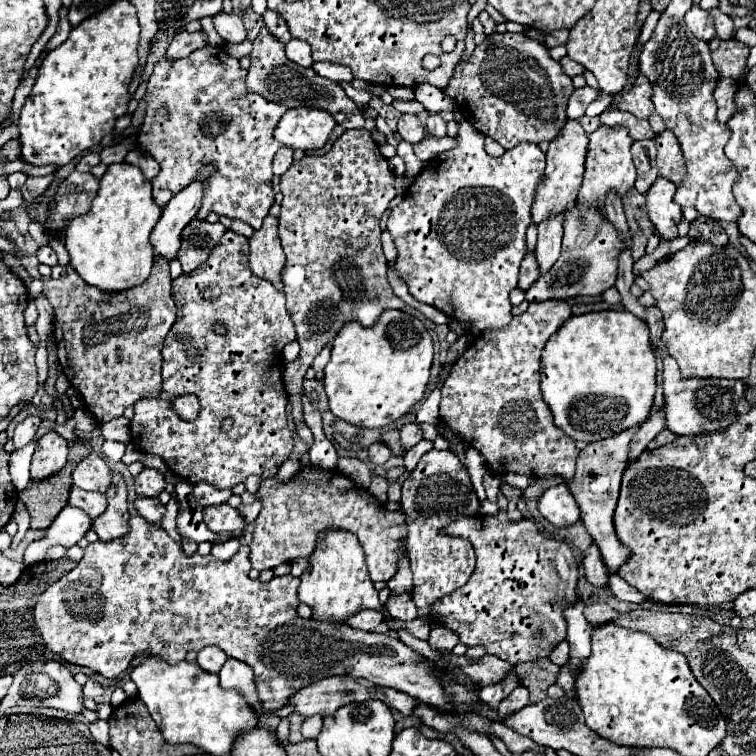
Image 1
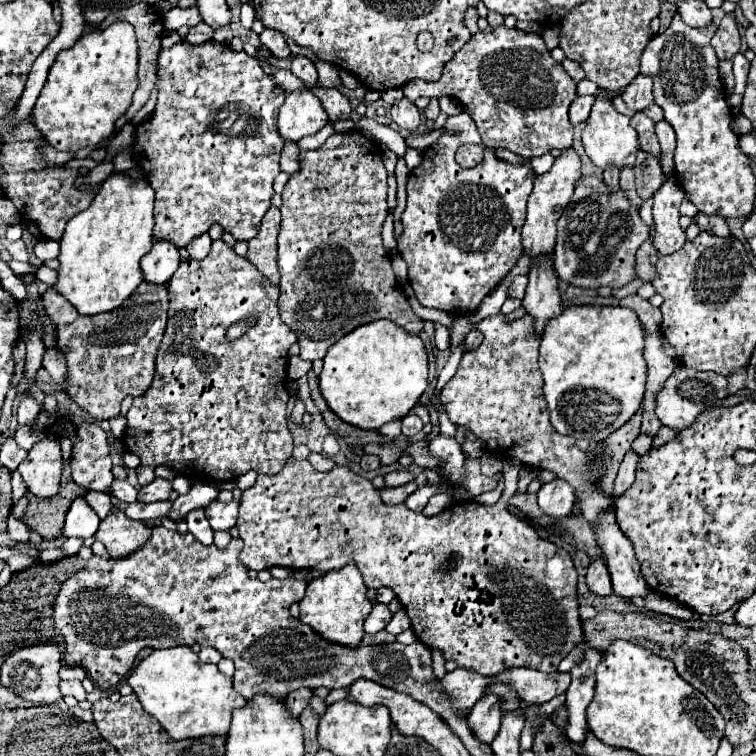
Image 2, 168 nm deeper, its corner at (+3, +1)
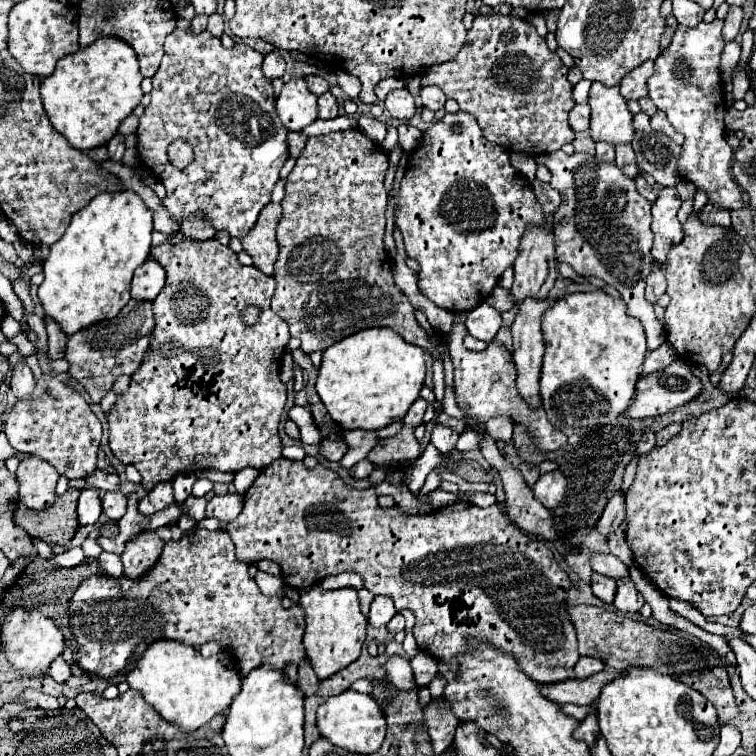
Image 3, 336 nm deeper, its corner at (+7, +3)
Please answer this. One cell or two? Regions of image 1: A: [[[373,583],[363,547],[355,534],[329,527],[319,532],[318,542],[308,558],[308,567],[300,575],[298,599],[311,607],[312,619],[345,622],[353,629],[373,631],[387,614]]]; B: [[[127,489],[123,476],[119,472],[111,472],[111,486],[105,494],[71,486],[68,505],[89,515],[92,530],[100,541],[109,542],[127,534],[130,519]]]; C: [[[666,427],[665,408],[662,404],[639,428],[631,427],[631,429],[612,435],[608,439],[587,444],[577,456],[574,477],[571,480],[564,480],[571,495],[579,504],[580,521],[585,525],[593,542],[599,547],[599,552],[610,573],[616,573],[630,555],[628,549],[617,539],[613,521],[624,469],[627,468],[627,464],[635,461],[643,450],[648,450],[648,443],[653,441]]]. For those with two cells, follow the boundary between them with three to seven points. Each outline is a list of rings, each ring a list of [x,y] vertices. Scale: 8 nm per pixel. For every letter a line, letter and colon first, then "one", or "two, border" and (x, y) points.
A: two, border (384, 615), (372, 608), (362, 608), (353, 612), (343, 621)
B: two, border (104, 494), (106, 507), (92, 520)
C: two, border (638, 428), (630, 438), (627, 459), (629, 462)

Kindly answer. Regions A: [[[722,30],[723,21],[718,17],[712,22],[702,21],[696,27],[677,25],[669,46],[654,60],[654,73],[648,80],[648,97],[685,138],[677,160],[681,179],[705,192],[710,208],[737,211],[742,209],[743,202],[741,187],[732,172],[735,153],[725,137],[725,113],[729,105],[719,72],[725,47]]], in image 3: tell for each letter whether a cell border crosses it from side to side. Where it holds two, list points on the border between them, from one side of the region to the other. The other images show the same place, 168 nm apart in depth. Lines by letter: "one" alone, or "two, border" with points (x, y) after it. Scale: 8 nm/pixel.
A: one

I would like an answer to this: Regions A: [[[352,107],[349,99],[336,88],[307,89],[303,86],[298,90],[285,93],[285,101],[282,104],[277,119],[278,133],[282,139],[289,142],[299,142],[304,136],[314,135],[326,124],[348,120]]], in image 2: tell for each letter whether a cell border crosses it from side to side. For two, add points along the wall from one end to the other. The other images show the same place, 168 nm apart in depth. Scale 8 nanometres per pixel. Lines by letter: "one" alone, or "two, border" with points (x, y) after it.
A: two, border (311, 89), (323, 107), (329, 122)

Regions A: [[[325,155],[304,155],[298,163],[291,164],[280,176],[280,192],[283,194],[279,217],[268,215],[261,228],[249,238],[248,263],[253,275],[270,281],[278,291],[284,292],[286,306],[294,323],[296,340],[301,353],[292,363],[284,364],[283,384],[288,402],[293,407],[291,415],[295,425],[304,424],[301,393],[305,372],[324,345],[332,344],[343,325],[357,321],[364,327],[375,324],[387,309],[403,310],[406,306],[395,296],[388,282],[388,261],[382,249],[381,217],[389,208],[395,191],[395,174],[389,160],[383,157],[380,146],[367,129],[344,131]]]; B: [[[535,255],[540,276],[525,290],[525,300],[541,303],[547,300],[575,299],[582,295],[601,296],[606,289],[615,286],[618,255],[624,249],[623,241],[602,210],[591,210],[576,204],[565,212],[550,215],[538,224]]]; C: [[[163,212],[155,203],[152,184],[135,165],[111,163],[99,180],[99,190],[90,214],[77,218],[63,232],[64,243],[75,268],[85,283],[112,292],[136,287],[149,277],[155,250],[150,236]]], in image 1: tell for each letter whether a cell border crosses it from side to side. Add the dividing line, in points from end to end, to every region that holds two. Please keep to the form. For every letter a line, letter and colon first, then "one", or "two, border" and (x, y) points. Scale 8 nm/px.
A: two, border (278, 217), (277, 233), (285, 256), (281, 272), (283, 291)
B: two, border (564, 212), (559, 255), (552, 265), (544, 273), (540, 274)
C: one

